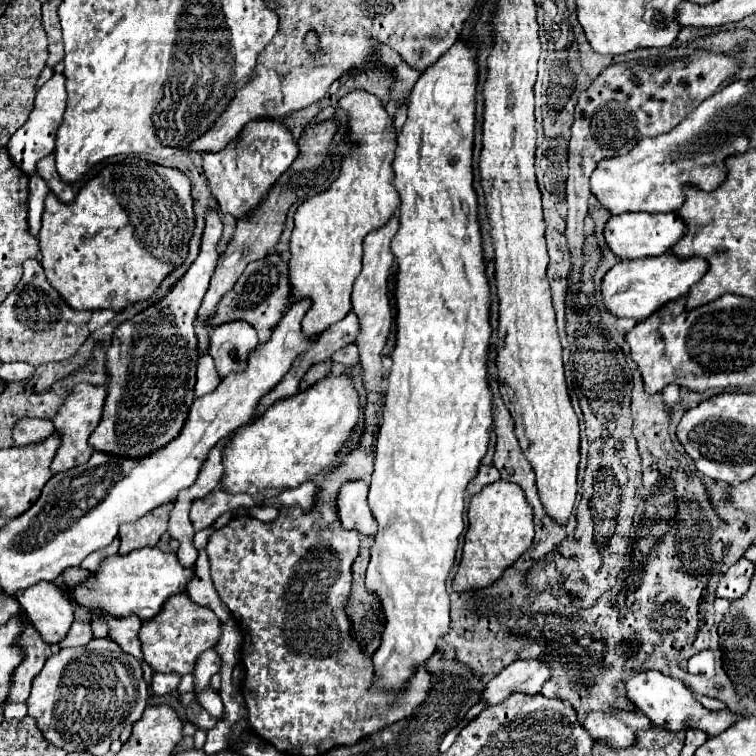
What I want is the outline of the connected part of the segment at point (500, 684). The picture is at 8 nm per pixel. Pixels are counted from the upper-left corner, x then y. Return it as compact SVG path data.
M537 660L513 662L485 684L479 702L485 702L487 706L495 706L515 692L535 694L541 690L541 686L549 676L551 676L549 668L545 668Z

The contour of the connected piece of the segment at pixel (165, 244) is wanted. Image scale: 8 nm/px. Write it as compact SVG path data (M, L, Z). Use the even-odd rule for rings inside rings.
M127 158L125 168L103 168L87 180L77 198L69 204L61 202L53 192L45 198L45 212L39 230L41 266L55 290L63 294L75 310L123 310L129 302L149 298L159 282L187 258L187 242L193 234L193 198L189 178L177 170L147 162L143 158Z

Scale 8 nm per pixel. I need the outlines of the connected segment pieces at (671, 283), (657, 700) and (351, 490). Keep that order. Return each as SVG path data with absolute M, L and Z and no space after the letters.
M661 254L641 260L621 260L605 274L601 282L603 304L607 312L613 314L615 318L645 320L665 302L673 302L685 296L689 288L701 280L705 272L707 272L707 262L703 258L687 258L681 262L673 254Z
M647 672L647 674L641 674L633 680L629 680L625 684L625 690L627 690L627 696L629 700L643 710L643 714L659 728L665 728L669 732L681 732L681 730L693 730L693 728L699 728L707 734L719 734L723 732L725 728L729 728L737 716L731 714L729 710L721 710L721 712L711 712L707 708L703 708L695 696L691 694L691 690L681 682L681 680L675 680L671 676L665 676L661 672Z
M361 480L345 482L335 498L337 518L345 530L357 530L363 536L377 532L377 522L367 506L367 484Z

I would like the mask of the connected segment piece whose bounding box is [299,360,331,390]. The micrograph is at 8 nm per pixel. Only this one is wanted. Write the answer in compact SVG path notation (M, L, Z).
M329 360L329 362L323 362L323 364L313 364L313 366L309 368L309 372L305 374L305 378L301 380L299 390L307 390L309 386L313 386L313 382L321 380L321 378L327 376L329 372L331 372L331 360Z

